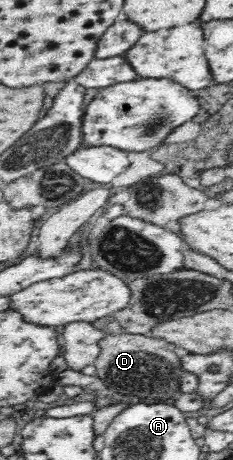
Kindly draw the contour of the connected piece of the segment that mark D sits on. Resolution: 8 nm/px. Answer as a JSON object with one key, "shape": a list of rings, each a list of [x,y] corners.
{"shape":[[[122,331],[120,334],[108,334],[100,340],[100,355],[94,363],[97,369],[97,377],[103,380],[106,387],[116,393],[122,393],[142,399],[142,401],[164,401],[173,403],[178,396],[182,394],[180,390],[180,377],[182,377],[184,368],[182,368],[181,359],[176,356],[176,347],[162,338],[156,338],[154,335],[131,334]]]}

